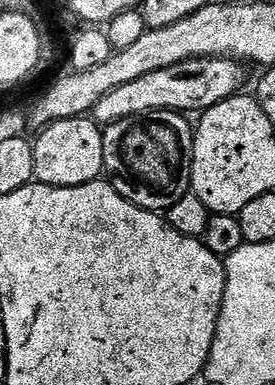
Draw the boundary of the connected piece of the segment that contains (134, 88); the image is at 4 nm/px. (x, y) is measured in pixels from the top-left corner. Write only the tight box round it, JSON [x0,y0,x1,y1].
[92,56,246,126]

